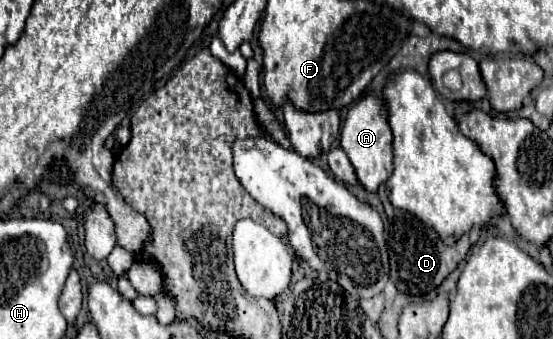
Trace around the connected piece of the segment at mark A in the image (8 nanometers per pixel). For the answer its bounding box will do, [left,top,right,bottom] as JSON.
[340,94,392,192]

